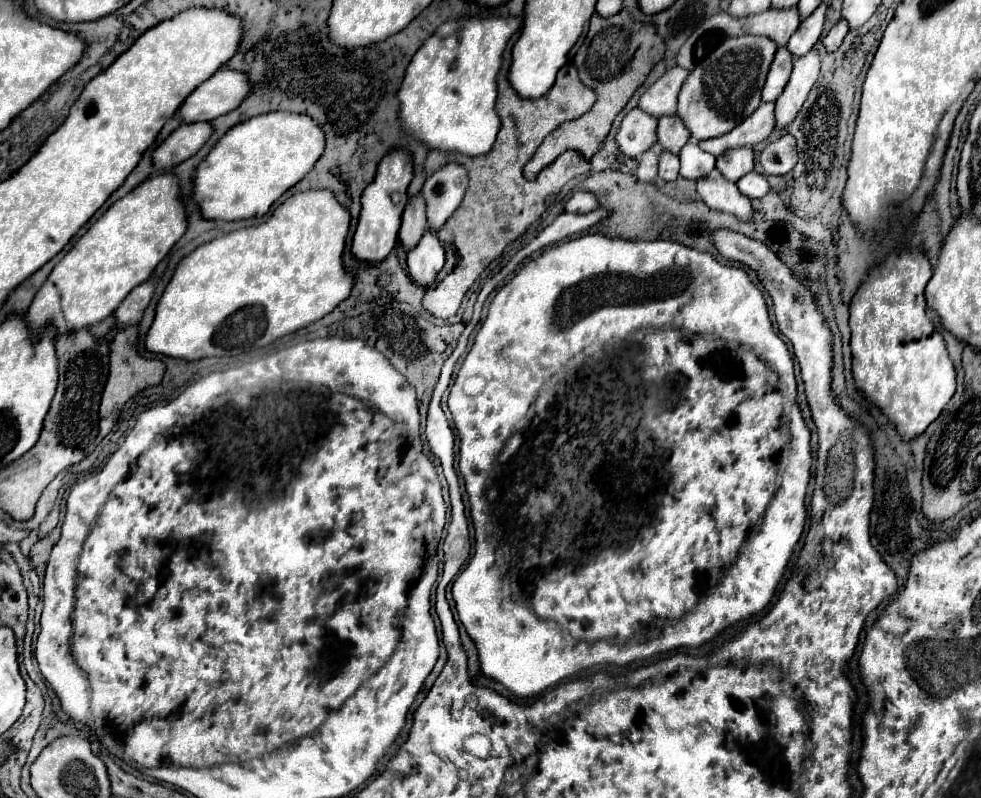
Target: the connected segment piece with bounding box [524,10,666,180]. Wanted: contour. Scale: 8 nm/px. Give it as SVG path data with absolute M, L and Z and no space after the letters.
M622 10L606 18L600 14L594 14L590 20L590 30L584 38L584 44L574 56L574 64L578 66L578 74L582 82L596 90L598 100L584 116L560 124L560 128L556 128L552 134L544 138L536 154L524 166L524 176L528 180L534 180L542 168L552 164L566 150L576 150L584 158L592 158L598 152L604 138L608 136L616 114L626 106L634 90L644 84L652 66L662 60L664 50L666 50L666 44L656 34L654 24L632 20L628 10Z

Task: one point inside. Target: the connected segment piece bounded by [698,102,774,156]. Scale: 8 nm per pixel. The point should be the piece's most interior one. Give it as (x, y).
(757, 127)

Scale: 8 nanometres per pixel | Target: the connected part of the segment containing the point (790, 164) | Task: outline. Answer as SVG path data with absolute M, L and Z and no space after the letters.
M784 134L776 142L768 144L760 156L764 174L774 174L774 176L788 174L796 166L796 162L798 162L798 152L794 144L794 136L790 134Z

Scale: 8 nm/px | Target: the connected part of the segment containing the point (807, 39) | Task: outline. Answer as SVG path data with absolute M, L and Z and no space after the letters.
M820 4L812 12L812 16L808 16L798 26L798 30L794 32L794 36L788 40L788 50L792 52L794 58L800 58L800 56L804 56L806 52L810 52L814 48L814 44L820 40L824 18L826 18L826 6Z

